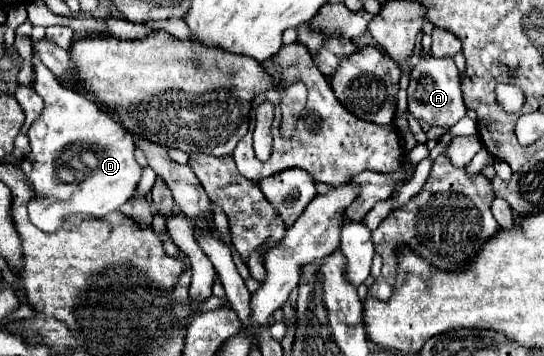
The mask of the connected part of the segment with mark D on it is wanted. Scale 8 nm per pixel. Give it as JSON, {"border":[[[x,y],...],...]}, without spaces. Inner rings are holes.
{"border":[[[36,53],[32,55],[32,65],[36,69],[34,91],[44,99],[44,109],[28,129],[28,139],[32,149],[30,153],[32,171],[28,179],[36,191],[36,197],[28,203],[28,213],[30,213],[30,221],[38,229],[46,233],[54,233],[58,231],[58,227],[62,227],[62,221],[68,213],[84,213],[102,219],[110,211],[120,209],[134,195],[142,175],[142,167],[136,163],[134,157],[134,149],[136,149],[134,139],[120,123],[116,123],[110,115],[98,109],[84,95],[78,95],[72,89],[64,89],[48,71],[48,67],[38,59]]]}

